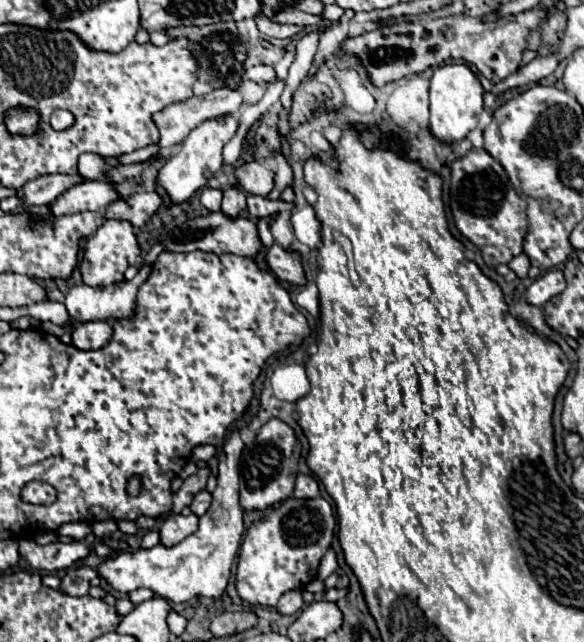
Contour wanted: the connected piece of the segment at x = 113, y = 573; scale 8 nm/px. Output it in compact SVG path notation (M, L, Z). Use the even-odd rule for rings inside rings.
M233 430L219 456L217 488L213 492L213 502L209 510L199 518L199 530L179 544L167 548L157 544L149 550L139 548L137 552L121 552L103 560L95 570L109 586L117 592L131 592L137 588L149 588L151 592L173 600L187 602L195 596L219 598L229 582L231 564L237 556L241 536L243 536L243 510L239 506L239 458L243 450L243 440L237 430Z

